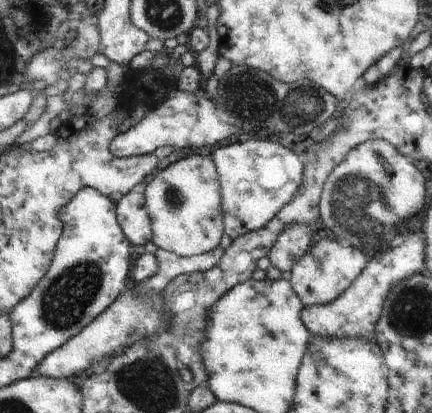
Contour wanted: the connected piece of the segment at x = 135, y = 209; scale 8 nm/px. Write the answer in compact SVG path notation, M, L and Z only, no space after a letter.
M131 191L117 204L117 222L130 245L144 247L152 241L151 221L142 194Z

